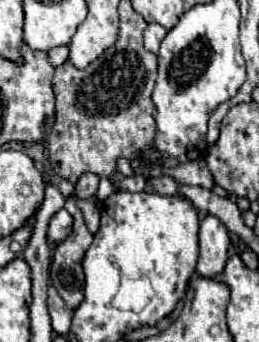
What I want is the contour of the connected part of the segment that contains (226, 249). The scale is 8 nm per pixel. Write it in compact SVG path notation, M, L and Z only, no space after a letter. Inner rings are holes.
M206 216L200 222L200 258L196 272L204 278L216 278L222 274L230 256L230 232L226 224L216 216Z

